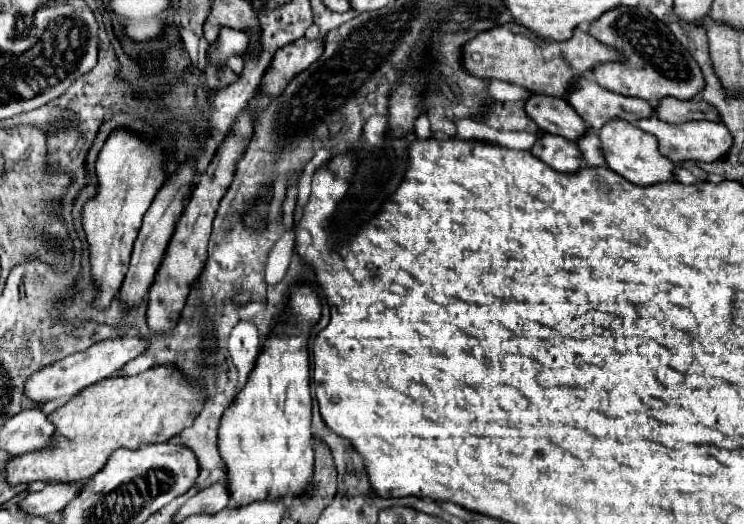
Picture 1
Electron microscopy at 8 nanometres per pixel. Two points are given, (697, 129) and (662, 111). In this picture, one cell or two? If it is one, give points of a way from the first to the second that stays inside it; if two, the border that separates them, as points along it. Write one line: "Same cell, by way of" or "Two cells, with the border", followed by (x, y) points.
Two cells, with the border (655, 115), (656, 118), (659, 118), (662, 122), (668, 122), (668, 124), (683, 124), (692, 120), (719, 121)

